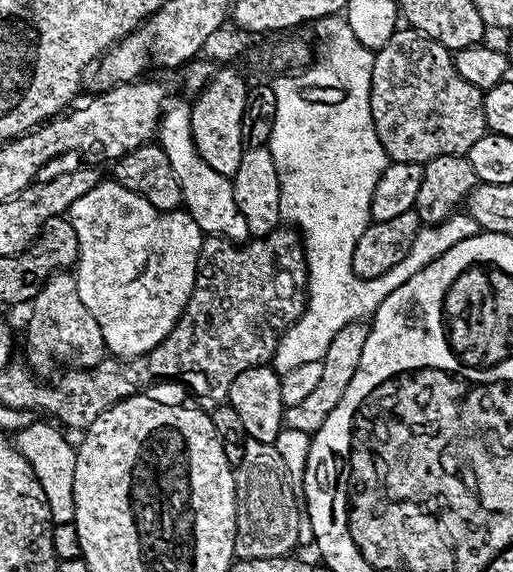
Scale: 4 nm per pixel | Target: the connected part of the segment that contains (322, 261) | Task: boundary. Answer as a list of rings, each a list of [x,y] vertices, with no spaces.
[[[329,17],[323,26],[328,33],[328,43],[324,46],[325,54],[320,62],[318,58],[307,68],[285,73],[285,78],[275,79],[271,83],[276,93],[276,115],[274,132],[267,148],[274,156],[274,168],[278,168],[280,216],[289,227],[298,231],[308,265],[308,302],[302,316],[281,334],[276,343],[276,355],[271,361],[271,365],[280,372],[298,368],[298,364],[323,360],[326,348],[330,348],[330,340],[338,336],[340,329],[375,314],[382,300],[386,300],[394,288],[406,284],[406,280],[410,280],[414,272],[426,268],[429,261],[424,256],[413,257],[377,278],[360,278],[352,271],[354,244],[358,244],[358,236],[366,232],[368,223],[372,221],[374,188],[390,159],[386,148],[382,148],[382,140],[378,140],[378,132],[374,132],[374,120],[370,116],[370,76],[376,59],[374,51],[356,39],[343,17]]]

